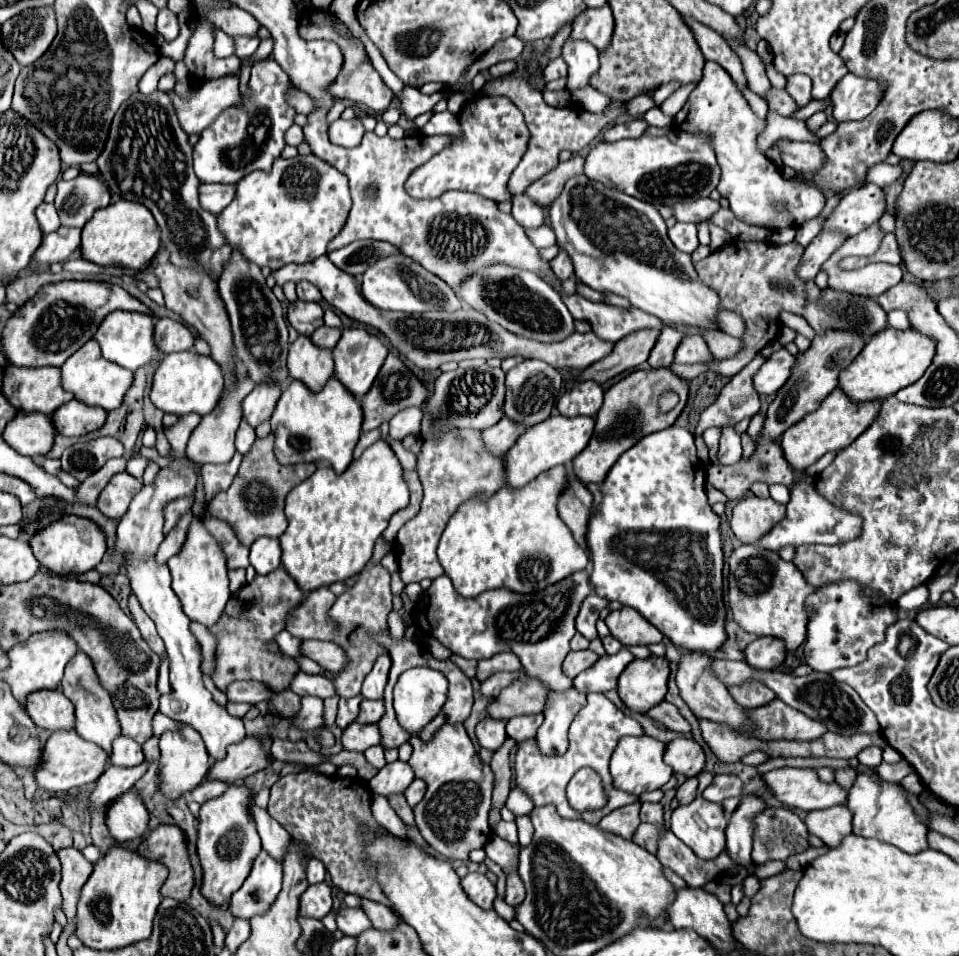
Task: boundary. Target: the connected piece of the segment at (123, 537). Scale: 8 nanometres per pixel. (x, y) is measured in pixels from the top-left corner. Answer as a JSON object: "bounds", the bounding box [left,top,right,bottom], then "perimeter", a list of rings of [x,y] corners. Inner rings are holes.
{"bounds":[116,450,196,558],"perimeter":[[[174,450],[168,454],[170,466],[162,468],[152,484],[144,484],[142,490],[132,498],[128,512],[122,516],[118,524],[118,540],[116,540],[116,556],[130,556],[132,558],[148,558],[154,556],[160,542],[164,540],[162,526],[164,526],[164,506],[176,498],[188,496],[196,488],[196,462],[188,460],[186,456],[176,456]]]}

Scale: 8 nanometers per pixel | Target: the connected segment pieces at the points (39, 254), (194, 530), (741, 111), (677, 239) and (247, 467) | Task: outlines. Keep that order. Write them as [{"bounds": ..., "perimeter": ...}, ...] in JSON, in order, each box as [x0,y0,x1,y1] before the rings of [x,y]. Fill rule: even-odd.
[{"bounds":[34,226,80,266],"perimeter":[[[60,226],[56,232],[44,236],[40,248],[34,254],[34,260],[38,262],[38,266],[66,262],[78,246],[80,246],[80,228]]]},{"bounds":[168,516,230,626],"perimeter":[[[198,516],[192,518],[186,542],[180,548],[180,554],[174,554],[168,560],[168,566],[172,572],[172,590],[180,598],[186,616],[204,626],[214,626],[230,598],[226,576],[226,554]]]},{"bounds":[674,62,826,230],"perimeter":[[[706,62],[704,76],[692,90],[682,114],[684,118],[674,118],[676,130],[712,134],[712,146],[722,168],[718,192],[730,202],[730,210],[738,220],[752,226],[768,226],[772,230],[780,230],[784,226],[800,226],[822,212],[826,202],[824,194],[812,186],[786,182],[778,166],[774,166],[758,148],[758,136],[764,132],[766,120],[758,118],[750,110],[748,102],[732,82],[732,76],[722,66]],[[774,202],[784,202],[786,210],[774,210]]]},{"bounds":[668,222,700,252],"perimeter":[[[678,222],[676,226],[668,228],[668,236],[674,242],[674,246],[682,252],[694,252],[700,246],[698,234],[696,234],[696,224]]]},{"bounds":[210,434,316,546],"perimeter":[[[268,434],[266,438],[256,438],[250,452],[244,454],[244,460],[232,486],[226,492],[220,492],[210,502],[210,514],[230,522],[244,546],[250,546],[260,536],[278,538],[286,530],[288,526],[284,516],[286,494],[316,470],[316,464],[294,464],[294,466],[278,464],[272,452],[272,444],[274,434]]]}]

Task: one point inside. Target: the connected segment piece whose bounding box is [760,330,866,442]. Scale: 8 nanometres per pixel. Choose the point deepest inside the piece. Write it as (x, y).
(815, 375)

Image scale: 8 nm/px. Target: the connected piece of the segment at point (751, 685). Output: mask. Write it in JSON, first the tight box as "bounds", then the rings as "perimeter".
{"bounds":[728,682,776,710],"perimeter":[[[748,682],[748,686],[732,686],[728,692],[732,698],[736,698],[736,702],[740,702],[740,706],[748,710],[764,706],[776,698],[776,694],[768,690],[768,686],[760,686],[760,682]]]}

